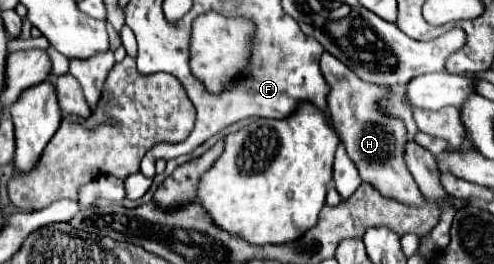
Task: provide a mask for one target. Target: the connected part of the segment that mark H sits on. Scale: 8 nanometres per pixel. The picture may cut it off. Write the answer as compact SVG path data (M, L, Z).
M330 53L322 55L320 67L322 67L324 79L332 87L328 95L330 119L340 139L344 141L348 155L352 157L352 161L356 161L362 181L380 189L384 197L392 197L408 205L422 205L424 203L422 193L418 185L412 181L412 175L408 175L408 169L404 165L404 145L406 145L404 123L382 115L376 105L378 99L386 93L386 89L360 81L352 71L346 69L344 63L336 61L336 57L332 57Z

